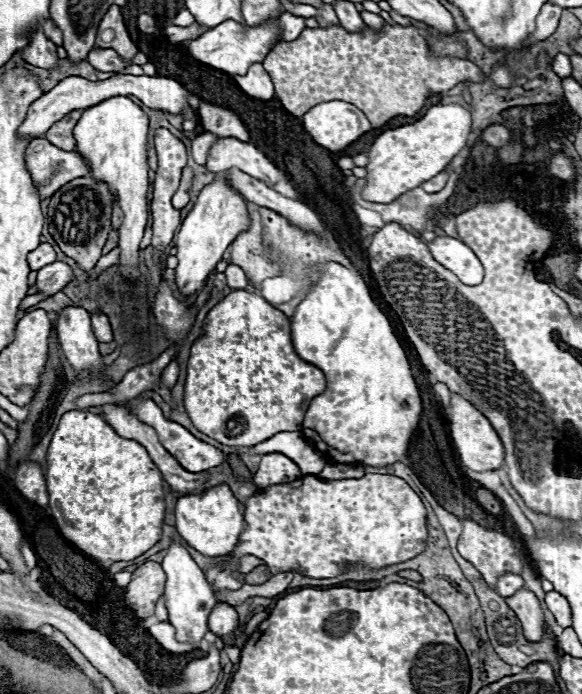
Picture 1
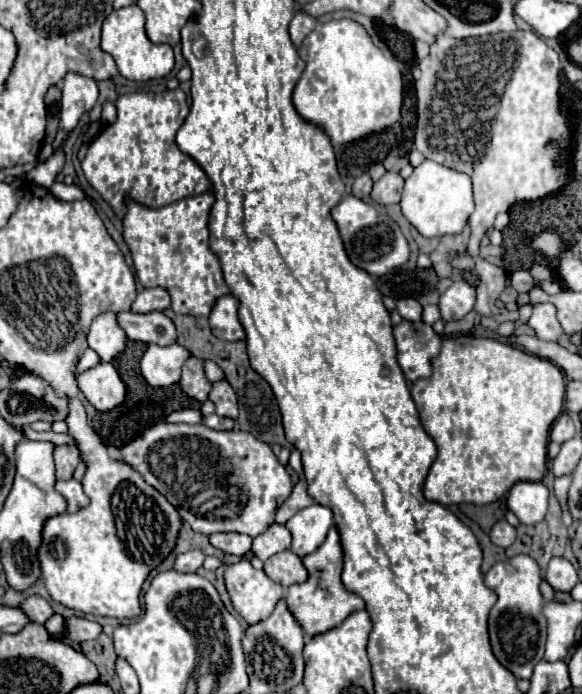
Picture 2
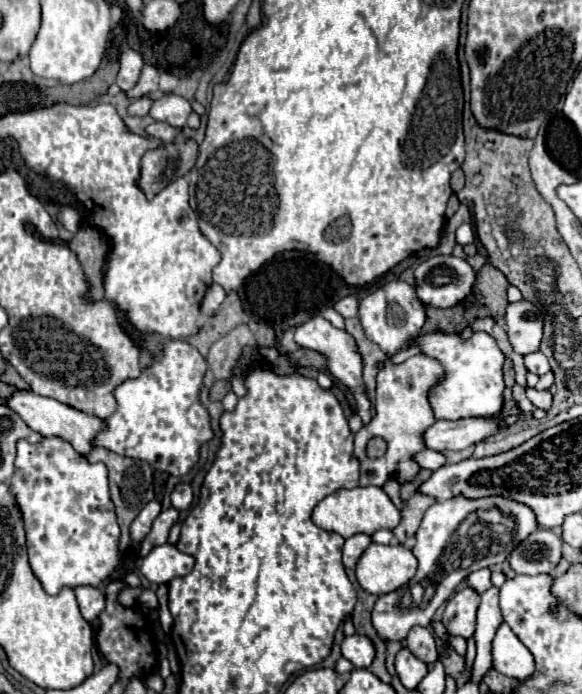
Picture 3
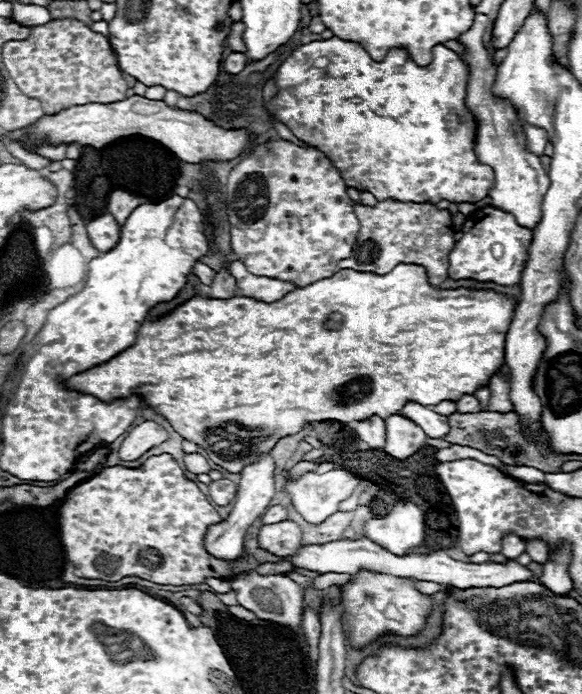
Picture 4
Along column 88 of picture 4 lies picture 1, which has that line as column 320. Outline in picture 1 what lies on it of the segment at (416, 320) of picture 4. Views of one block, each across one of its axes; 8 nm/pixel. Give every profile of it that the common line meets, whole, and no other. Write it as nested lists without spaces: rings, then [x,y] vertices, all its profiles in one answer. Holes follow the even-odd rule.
[[[232,290],[224,300],[220,300],[206,316],[204,320],[204,334],[192,344],[192,350],[190,350],[190,360],[188,360],[188,374],[186,374],[186,384],[184,384],[184,408],[192,420],[192,424],[206,436],[218,440],[220,444],[224,446],[236,446],[236,448],[242,448],[242,446],[256,446],[268,438],[272,438],[274,434],[278,432],[294,432],[294,430],[300,430],[300,422],[304,420],[304,414],[306,414],[306,408],[310,406],[312,398],[316,398],[318,394],[322,394],[326,390],[326,376],[320,368],[304,362],[296,352],[294,352],[294,346],[292,346],[292,340],[290,340],[290,320],[280,312],[276,310],[270,302],[266,302],[260,294],[256,292],[248,292],[248,290]]]

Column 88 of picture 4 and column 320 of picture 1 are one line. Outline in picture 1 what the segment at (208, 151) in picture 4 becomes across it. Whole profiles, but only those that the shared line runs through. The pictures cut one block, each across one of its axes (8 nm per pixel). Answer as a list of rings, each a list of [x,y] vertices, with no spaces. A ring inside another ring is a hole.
[[[342,100],[320,102],[310,108],[302,120],[304,130],[314,138],[314,142],[330,152],[344,150],[372,128],[356,106]]]

